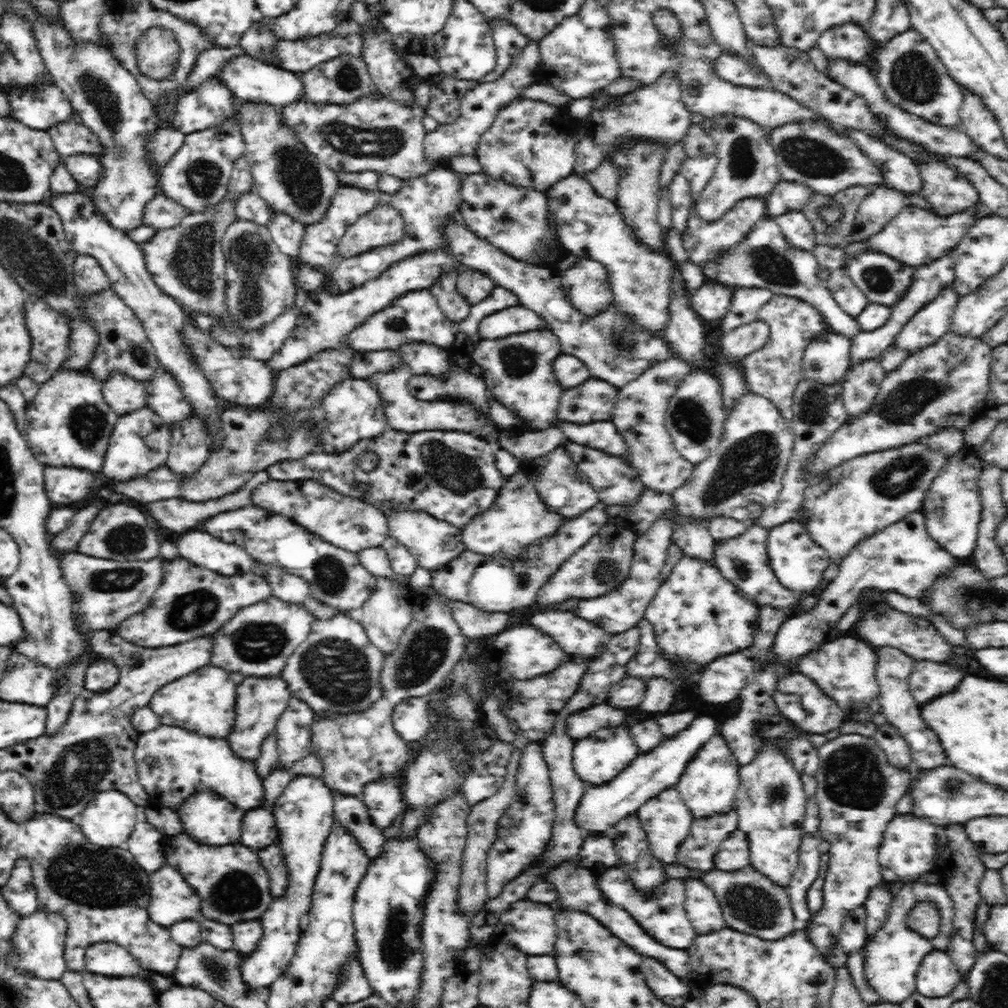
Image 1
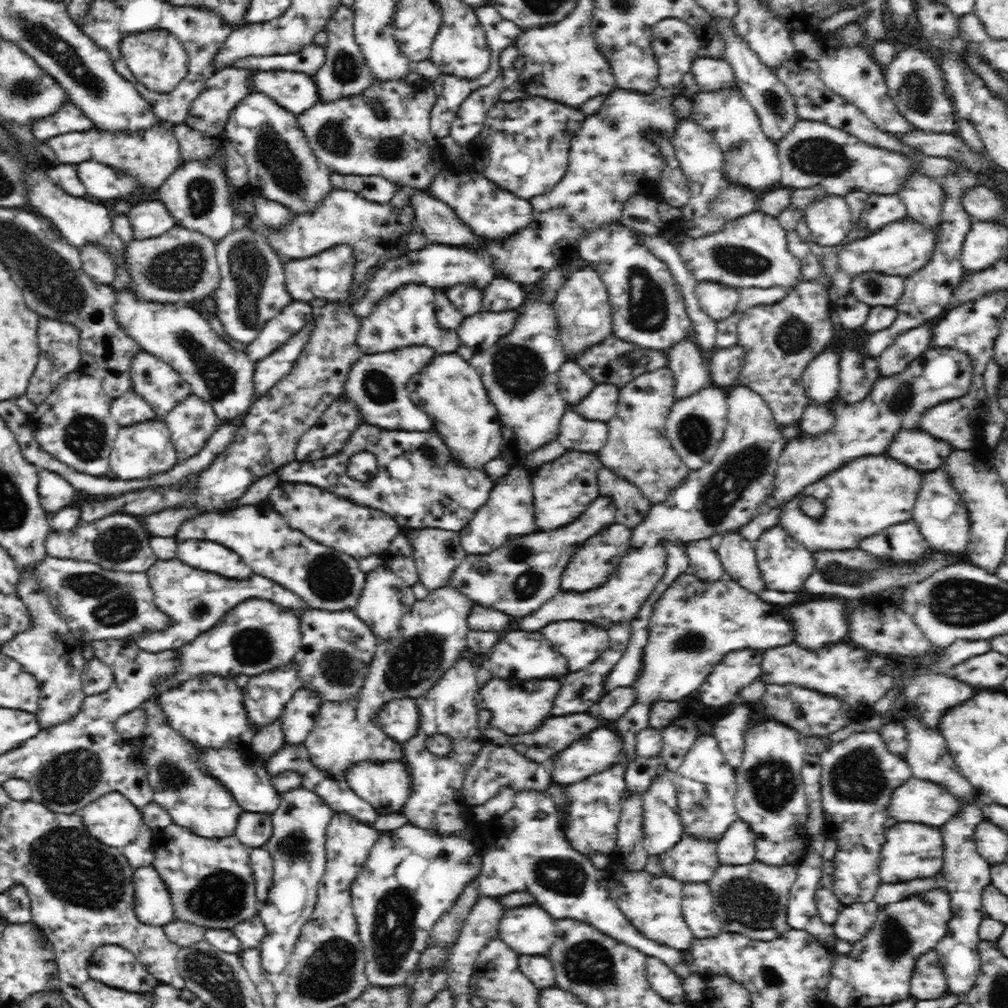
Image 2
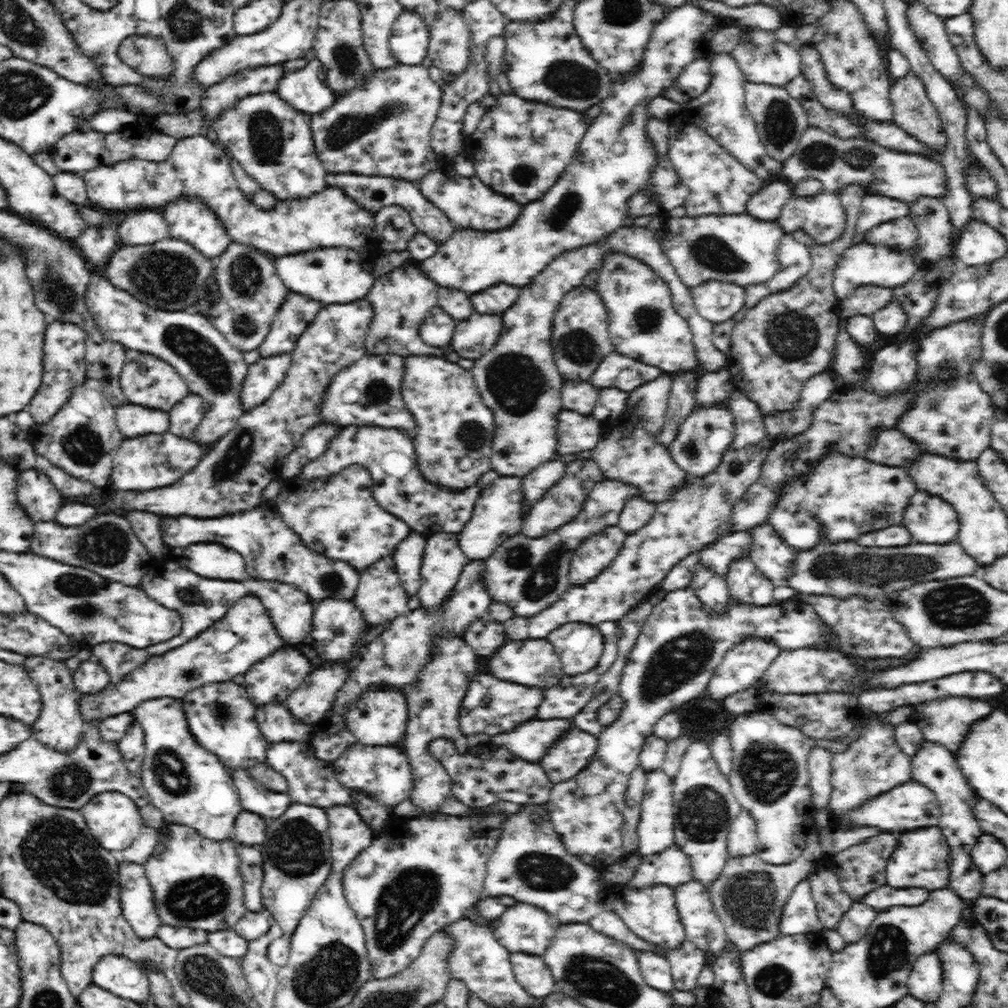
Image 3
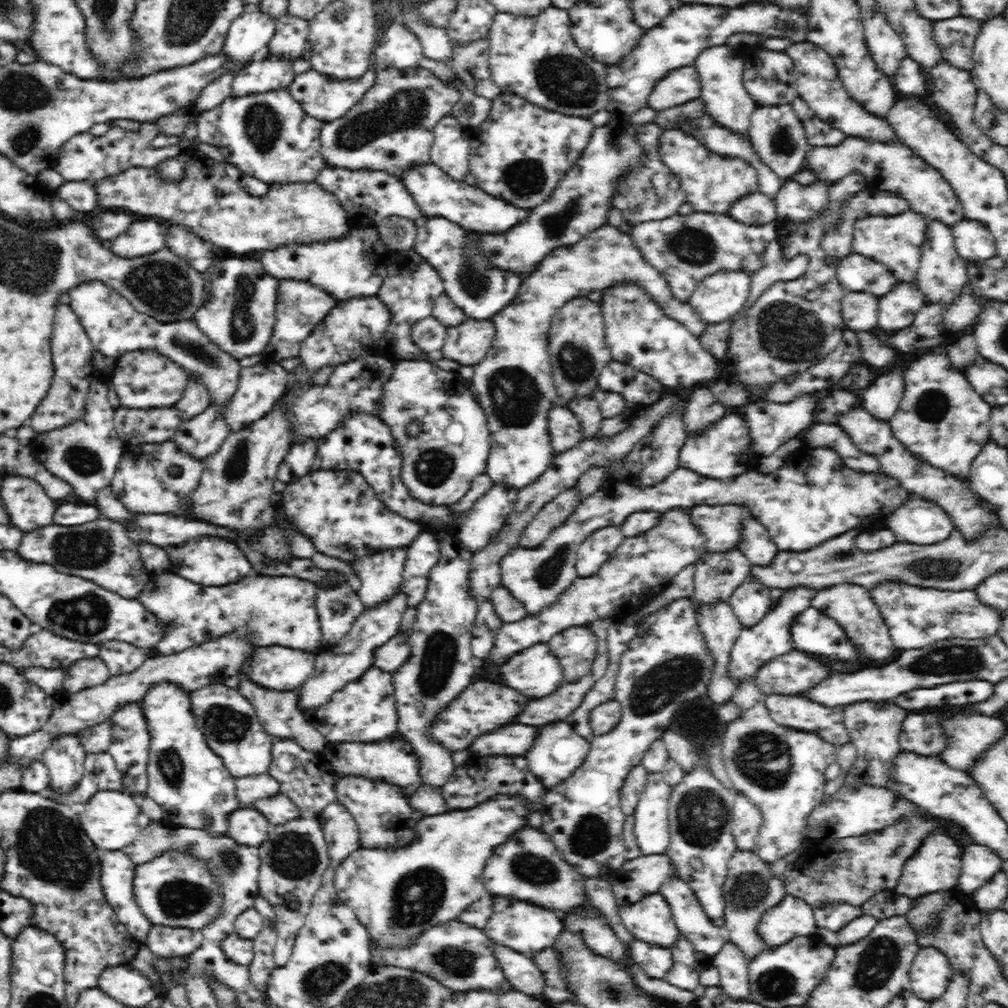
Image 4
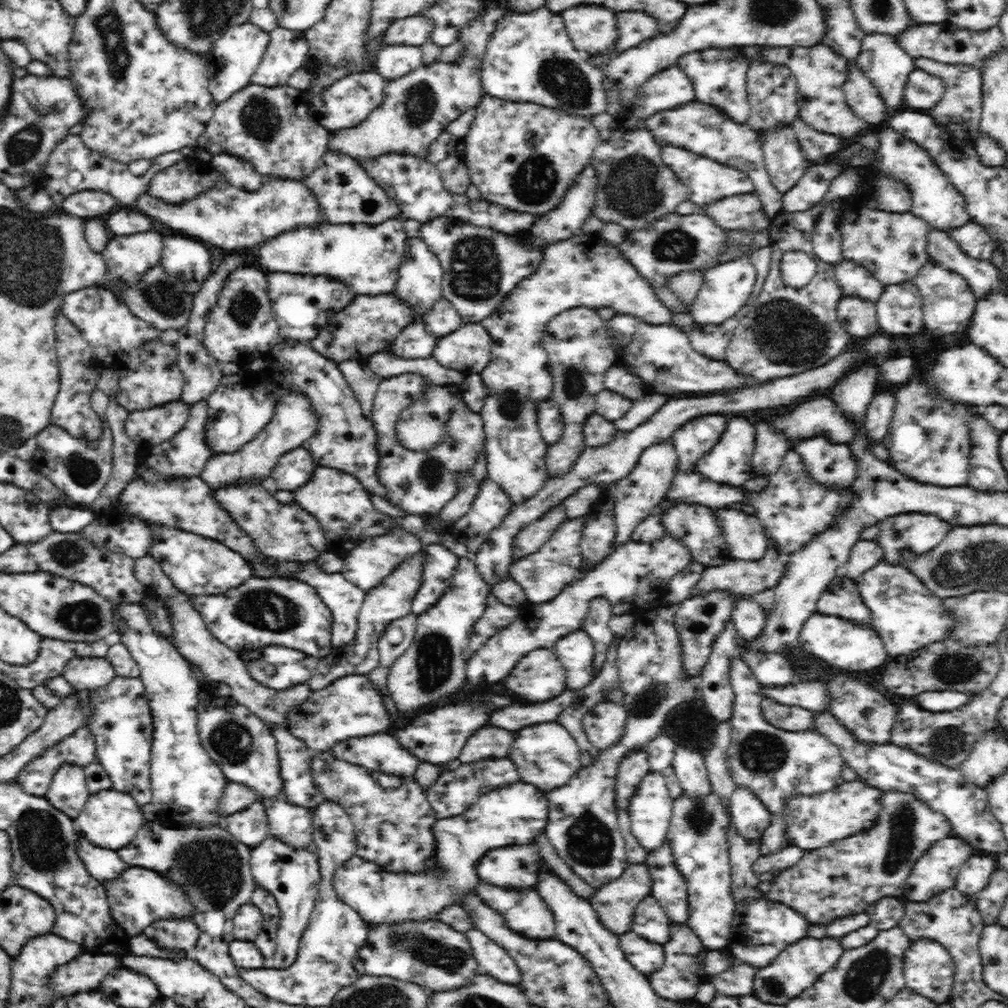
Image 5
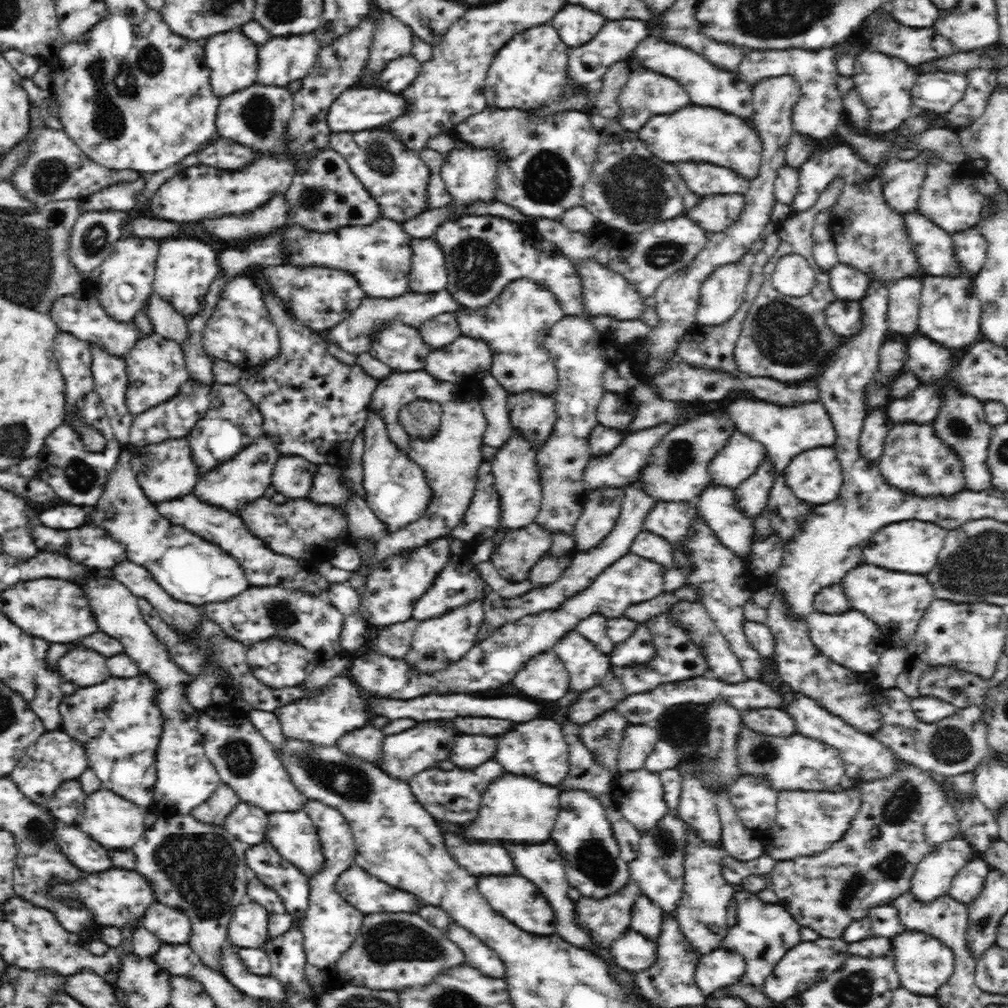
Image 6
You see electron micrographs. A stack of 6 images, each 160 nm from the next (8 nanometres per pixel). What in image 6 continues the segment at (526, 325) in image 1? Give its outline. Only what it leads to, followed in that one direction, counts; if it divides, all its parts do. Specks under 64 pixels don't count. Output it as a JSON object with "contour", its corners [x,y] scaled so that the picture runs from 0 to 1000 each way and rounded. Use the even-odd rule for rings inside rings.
{"contour":[[[457,331],[448,341],[427,348],[420,366],[431,376],[454,382],[476,369],[485,369],[488,358],[482,340]]]}

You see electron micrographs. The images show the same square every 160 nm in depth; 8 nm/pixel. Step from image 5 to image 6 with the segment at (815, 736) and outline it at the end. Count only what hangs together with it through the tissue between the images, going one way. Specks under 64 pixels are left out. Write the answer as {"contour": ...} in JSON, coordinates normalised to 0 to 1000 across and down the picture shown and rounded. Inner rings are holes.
{"contour":[[[673,595],[671,599],[667,599],[663,605],[659,605],[657,608],[663,610],[663,614],[667,614],[667,618],[681,628],[681,632],[685,634],[685,638],[689,643],[697,646],[702,670],[722,678],[732,678],[743,674],[737,666],[734,656],[726,648],[718,630],[712,625],[710,618],[705,614],[700,602],[694,596]],[[735,717],[731,754],[737,769],[753,769],[772,785],[822,785],[833,776],[839,762],[832,744],[818,736],[788,727],[783,731],[756,729]]]}

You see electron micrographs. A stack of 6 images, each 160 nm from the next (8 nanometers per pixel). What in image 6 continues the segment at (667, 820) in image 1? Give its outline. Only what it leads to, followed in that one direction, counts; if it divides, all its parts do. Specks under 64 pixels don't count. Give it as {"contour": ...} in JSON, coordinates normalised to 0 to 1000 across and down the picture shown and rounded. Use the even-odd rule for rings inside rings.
{"contour":[[[640,762],[612,769],[607,790],[617,810],[634,824],[649,821],[661,808],[671,808],[661,799],[655,769]]]}

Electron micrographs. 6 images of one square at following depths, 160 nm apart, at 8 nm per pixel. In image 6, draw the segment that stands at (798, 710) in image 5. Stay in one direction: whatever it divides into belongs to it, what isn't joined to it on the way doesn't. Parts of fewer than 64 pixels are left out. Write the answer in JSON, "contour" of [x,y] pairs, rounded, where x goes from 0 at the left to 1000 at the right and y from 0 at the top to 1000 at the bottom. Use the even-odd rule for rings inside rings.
{"contour":[[[758,701],[736,705],[736,717],[756,729],[783,731],[790,727],[788,713],[776,703]]]}

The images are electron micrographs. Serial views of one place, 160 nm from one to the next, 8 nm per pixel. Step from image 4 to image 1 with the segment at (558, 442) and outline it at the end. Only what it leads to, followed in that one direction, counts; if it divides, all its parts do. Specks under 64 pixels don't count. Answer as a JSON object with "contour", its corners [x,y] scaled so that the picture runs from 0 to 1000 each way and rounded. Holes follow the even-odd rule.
{"contour":[[[555,417],[553,421],[562,437],[595,445],[605,451],[617,453],[621,451],[621,439],[607,418],[589,418],[583,421],[571,421]]]}

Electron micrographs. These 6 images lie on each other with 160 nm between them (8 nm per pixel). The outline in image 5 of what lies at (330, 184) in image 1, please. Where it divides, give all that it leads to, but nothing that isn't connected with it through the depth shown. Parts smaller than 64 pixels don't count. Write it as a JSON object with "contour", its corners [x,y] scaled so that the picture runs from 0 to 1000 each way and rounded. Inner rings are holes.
{"contour":[[[248,83],[240,90],[234,91],[227,99],[217,103],[212,109],[204,127],[195,139],[195,147],[204,148],[208,153],[224,151],[230,155],[243,158],[252,164],[253,171],[271,178],[288,178],[298,180],[312,172],[319,154],[325,149],[324,143],[329,132],[313,120],[307,112],[302,93],[286,83],[274,86],[261,86]]]}

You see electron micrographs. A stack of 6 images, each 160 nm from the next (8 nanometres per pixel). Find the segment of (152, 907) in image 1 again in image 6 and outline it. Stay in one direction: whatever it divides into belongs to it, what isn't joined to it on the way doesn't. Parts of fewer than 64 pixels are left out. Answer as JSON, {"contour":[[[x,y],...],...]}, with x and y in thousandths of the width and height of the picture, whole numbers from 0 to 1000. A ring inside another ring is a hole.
{"contour":[[[62,817],[62,821],[56,823],[58,833],[62,833],[62,848],[67,849],[73,859],[77,859],[83,865],[103,865],[111,861],[109,849],[105,843],[93,835],[85,825],[71,821],[67,817]]]}

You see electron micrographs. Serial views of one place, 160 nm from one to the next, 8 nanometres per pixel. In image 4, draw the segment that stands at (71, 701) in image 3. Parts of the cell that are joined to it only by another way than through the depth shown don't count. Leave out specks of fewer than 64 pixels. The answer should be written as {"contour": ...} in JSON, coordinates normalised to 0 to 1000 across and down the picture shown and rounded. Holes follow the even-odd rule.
{"contour":[[[75,728],[54,730],[54,734],[50,734],[49,741],[40,750],[49,764],[48,783],[58,787],[58,790],[73,786],[82,769],[85,749]]]}

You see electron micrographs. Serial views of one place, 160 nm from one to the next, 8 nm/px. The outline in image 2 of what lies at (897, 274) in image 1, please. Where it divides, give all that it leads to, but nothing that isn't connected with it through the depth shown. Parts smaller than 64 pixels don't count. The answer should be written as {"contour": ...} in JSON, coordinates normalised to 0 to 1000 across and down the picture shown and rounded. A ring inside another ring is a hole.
{"contour":[[[858,270],[844,279],[844,291],[851,299],[865,305],[887,305],[897,289],[898,276]]]}

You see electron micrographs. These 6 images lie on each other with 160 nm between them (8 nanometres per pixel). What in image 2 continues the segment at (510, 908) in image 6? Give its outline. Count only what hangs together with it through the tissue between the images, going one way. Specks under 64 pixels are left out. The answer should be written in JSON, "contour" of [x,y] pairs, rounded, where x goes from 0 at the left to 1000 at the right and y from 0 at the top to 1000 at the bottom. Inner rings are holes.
{"contour":[[[520,898],[502,903],[500,911],[494,915],[494,930],[510,944],[516,946],[536,946],[542,948],[552,933],[550,911],[542,902],[530,898]]]}

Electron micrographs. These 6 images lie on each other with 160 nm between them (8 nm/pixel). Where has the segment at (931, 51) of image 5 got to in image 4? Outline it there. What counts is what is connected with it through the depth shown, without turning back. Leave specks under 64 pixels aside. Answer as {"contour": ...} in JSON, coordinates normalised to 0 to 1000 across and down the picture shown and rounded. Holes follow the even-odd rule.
{"contour":[[[952,15],[927,22],[927,38],[935,49],[936,61],[965,72],[965,50],[974,30],[973,23],[966,17]]]}

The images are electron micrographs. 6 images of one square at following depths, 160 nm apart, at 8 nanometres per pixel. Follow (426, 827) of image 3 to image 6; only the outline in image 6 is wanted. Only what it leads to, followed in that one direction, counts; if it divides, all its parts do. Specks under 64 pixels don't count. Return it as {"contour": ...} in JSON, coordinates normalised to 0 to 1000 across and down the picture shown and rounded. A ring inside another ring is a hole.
{"contour":[[[497,770],[484,778],[484,784],[478,790],[473,813],[457,818],[462,831],[474,833],[474,836],[532,837],[544,833],[551,820],[551,812],[555,807],[555,794],[558,783],[530,774],[526,770]],[[351,858],[344,861],[335,870],[334,884],[344,893],[345,896],[350,897],[357,905],[363,908],[370,906],[389,906],[389,905],[407,905],[414,906],[415,901],[419,897],[417,892],[409,889],[409,886],[401,884],[401,882],[391,881],[385,876],[377,874],[375,870],[365,867],[361,862]]]}

